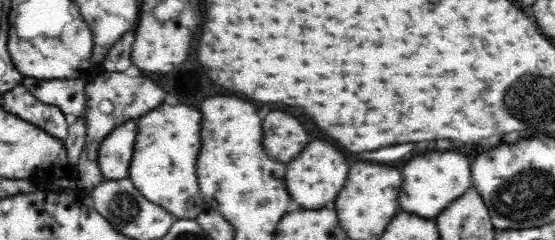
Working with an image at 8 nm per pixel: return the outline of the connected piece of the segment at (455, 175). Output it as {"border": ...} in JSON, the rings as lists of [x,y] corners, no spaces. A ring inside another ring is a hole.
{"border":[[[429,152],[425,156],[417,156],[403,166],[403,182],[399,192],[399,204],[405,212],[433,218],[447,204],[457,200],[467,188],[471,188],[471,172],[469,160],[457,152]]]}

